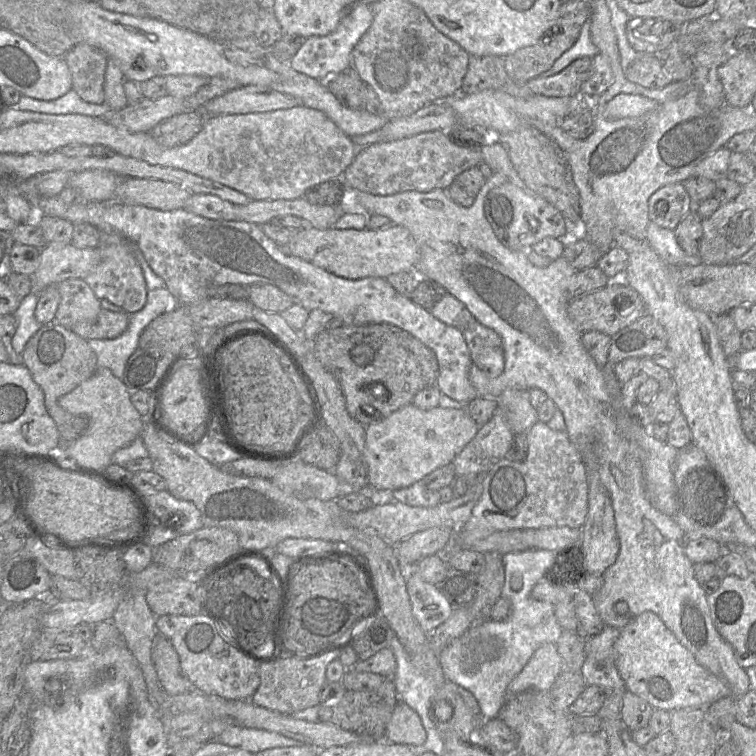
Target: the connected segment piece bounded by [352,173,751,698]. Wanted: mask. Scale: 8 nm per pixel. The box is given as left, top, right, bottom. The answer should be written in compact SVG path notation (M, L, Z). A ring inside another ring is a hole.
M501 173L493 175L486 180L469 207L455 203L446 190L441 188L428 192L407 190L390 195L354 191L352 198L354 208L367 215L383 215L393 224L406 227L418 247L418 260L413 269L416 275L439 283L462 302L480 324L501 337L505 368L500 376L488 377L474 363L469 368L468 378L478 395L497 399L505 390L512 388L526 391L533 388L543 390L563 413L566 433L581 457L589 450L595 454L600 481L611 499L619 541L617 557L604 571L603 585L593 596L595 608L603 624L622 629L634 616L645 611L654 612L701 666L728 684L730 696L740 698L751 690L748 673L739 665L732 647L722 638L712 621L707 594L694 576L694 564L684 552L687 539L683 530L671 516L660 512L650 503L646 494L641 450L618 428L615 402L606 382L607 369L601 369L588 354L582 343L583 333L568 315L567 307L570 301L566 297L566 288L577 270L564 257L551 261L544 268L534 266L527 258L527 251L512 250L496 237L484 215L483 206L487 194L506 181L507 177ZM620 600L627 602L627 614L620 615L615 611L614 605Z

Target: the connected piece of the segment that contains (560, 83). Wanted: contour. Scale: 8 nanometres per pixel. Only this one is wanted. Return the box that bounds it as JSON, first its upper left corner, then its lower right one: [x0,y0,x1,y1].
[525,57,594,97]

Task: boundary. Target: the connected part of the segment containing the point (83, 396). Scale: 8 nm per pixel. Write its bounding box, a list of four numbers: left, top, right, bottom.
[58,367,144,472]

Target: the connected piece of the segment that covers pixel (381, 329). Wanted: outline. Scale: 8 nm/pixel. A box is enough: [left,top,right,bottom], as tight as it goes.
[312,323,439,427]

